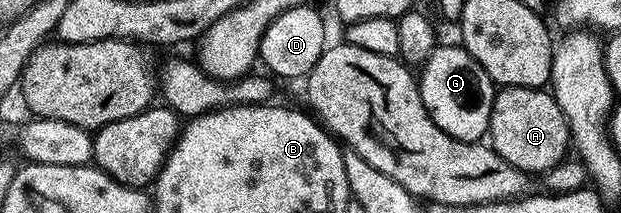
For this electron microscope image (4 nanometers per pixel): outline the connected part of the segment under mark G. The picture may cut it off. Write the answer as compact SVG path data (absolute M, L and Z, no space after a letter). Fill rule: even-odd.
M451 44L444 48L443 45L436 46L428 60L421 65L417 79L421 102L425 102L429 118L433 118L433 122L437 122L445 134L470 144L482 141L488 135L497 85L466 48L454 48Z

